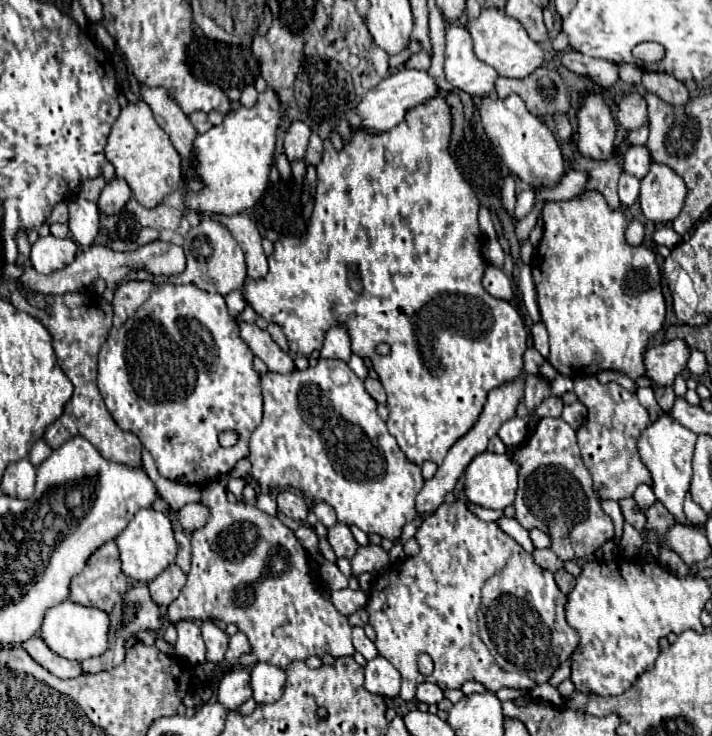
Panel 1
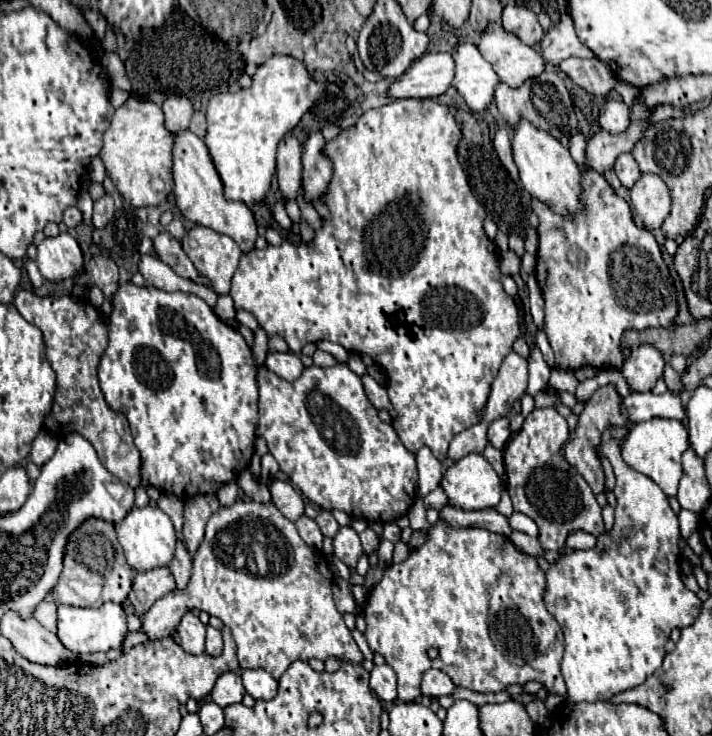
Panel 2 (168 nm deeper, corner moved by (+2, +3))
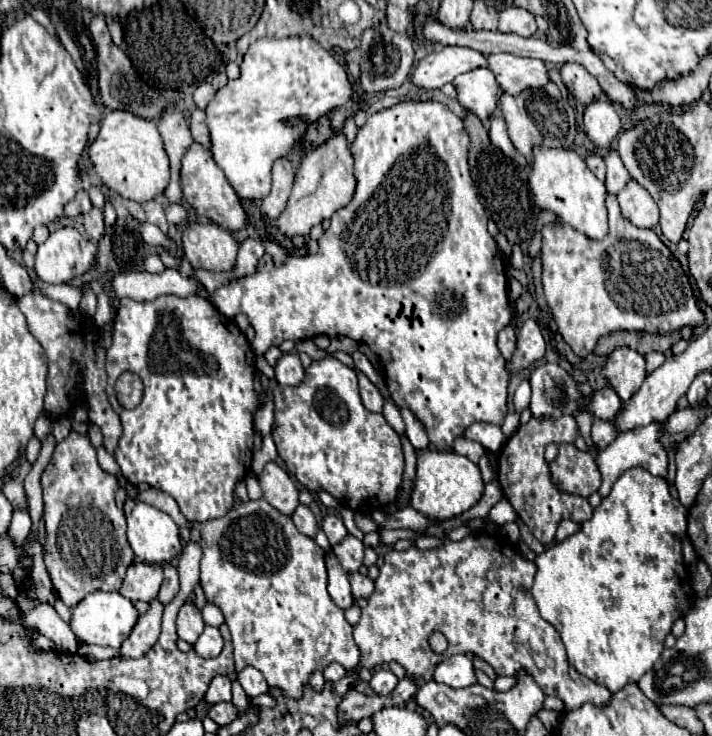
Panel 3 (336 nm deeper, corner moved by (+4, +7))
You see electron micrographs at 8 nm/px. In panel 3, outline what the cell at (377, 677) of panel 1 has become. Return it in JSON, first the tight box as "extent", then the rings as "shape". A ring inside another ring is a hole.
{"extent":[370,669,398,695],"shape":[[[380,669],[380,671],[374,671],[372,679],[370,679],[370,687],[374,689],[374,693],[378,695],[390,695],[392,689],[396,687],[398,683],[398,677],[390,671],[390,669]]]}

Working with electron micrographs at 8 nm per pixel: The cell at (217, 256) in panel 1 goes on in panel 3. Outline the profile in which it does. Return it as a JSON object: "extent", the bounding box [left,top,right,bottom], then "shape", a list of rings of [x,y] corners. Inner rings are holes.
{"extent":[182,223,238,273],"shape":[[[190,223],[182,235],[182,245],[192,269],[222,273],[236,263],[238,243],[216,223]]]}

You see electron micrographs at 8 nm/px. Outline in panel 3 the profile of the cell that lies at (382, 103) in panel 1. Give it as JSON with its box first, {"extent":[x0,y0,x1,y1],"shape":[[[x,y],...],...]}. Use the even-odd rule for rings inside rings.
{"extent":[412,47,488,89],"shape":[[[436,47],[432,55],[414,67],[412,81],[418,87],[440,89],[442,85],[452,83],[454,77],[478,67],[488,67],[488,61],[480,51],[466,47]]]}

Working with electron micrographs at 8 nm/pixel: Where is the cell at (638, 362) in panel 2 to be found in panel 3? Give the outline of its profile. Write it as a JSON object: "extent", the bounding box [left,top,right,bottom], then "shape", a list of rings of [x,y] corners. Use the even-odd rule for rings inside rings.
{"extent":[602,347,646,401],"shape":[[[618,347],[614,349],[604,367],[602,367],[602,377],[608,379],[610,387],[616,391],[616,395],[622,401],[628,401],[632,393],[642,385],[646,377],[646,367],[644,367],[644,357],[628,347]]]}

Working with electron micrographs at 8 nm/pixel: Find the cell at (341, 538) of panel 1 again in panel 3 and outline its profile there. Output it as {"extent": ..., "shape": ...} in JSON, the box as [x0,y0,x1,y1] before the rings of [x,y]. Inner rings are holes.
{"extent":[334,535,364,573],"shape":[[[348,535],[340,545],[334,547],[334,553],[346,573],[356,573],[364,561],[364,543],[354,535]]]}

